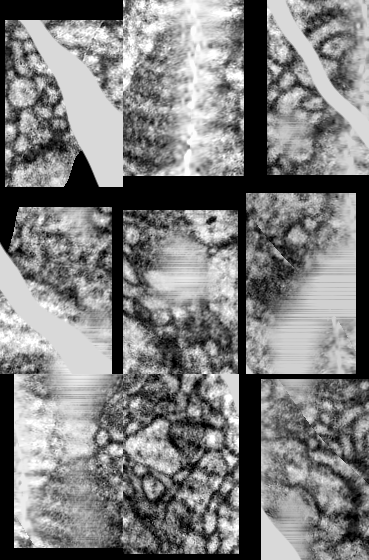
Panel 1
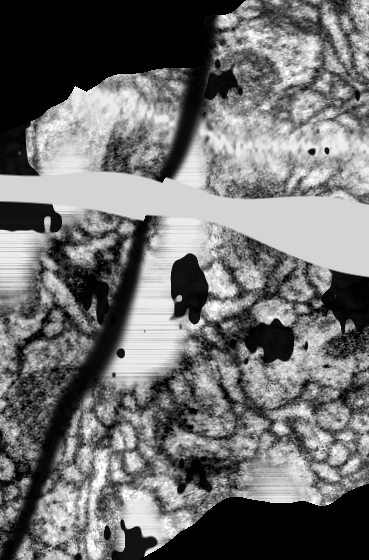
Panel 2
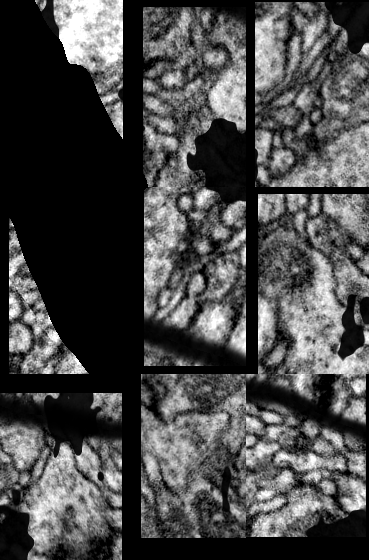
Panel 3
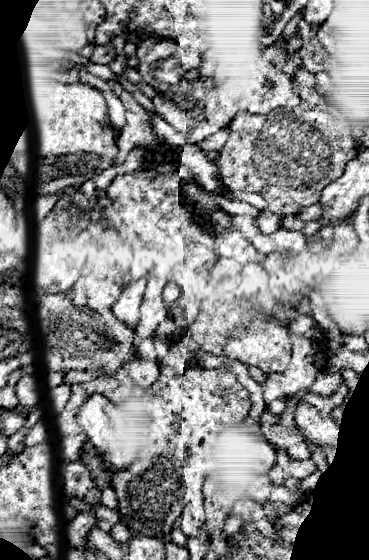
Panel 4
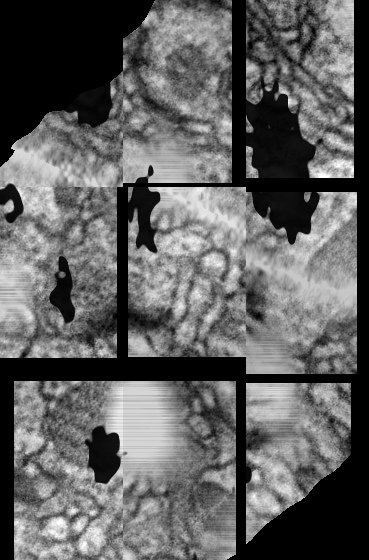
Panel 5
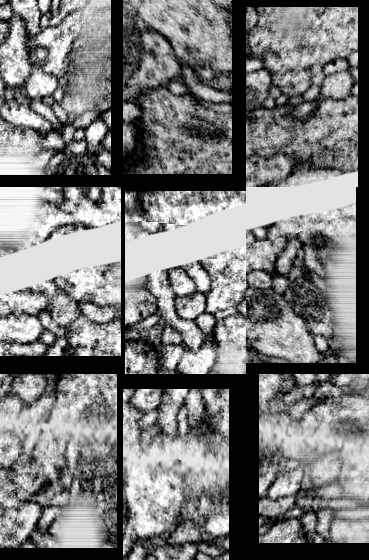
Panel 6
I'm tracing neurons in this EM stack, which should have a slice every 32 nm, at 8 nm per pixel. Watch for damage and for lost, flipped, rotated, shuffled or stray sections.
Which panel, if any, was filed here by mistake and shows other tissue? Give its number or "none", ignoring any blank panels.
none

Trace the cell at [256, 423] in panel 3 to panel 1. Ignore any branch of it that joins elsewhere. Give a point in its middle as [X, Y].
[337, 44]

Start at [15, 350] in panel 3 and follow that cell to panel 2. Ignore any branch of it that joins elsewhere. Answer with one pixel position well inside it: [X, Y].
[333, 416]

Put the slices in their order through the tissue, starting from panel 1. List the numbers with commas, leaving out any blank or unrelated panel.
1, 6, 5, 2, 4, 3

